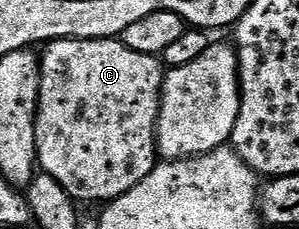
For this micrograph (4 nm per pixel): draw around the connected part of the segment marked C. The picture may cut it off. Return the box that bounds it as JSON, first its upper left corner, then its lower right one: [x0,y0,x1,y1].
[36,37,164,203]

